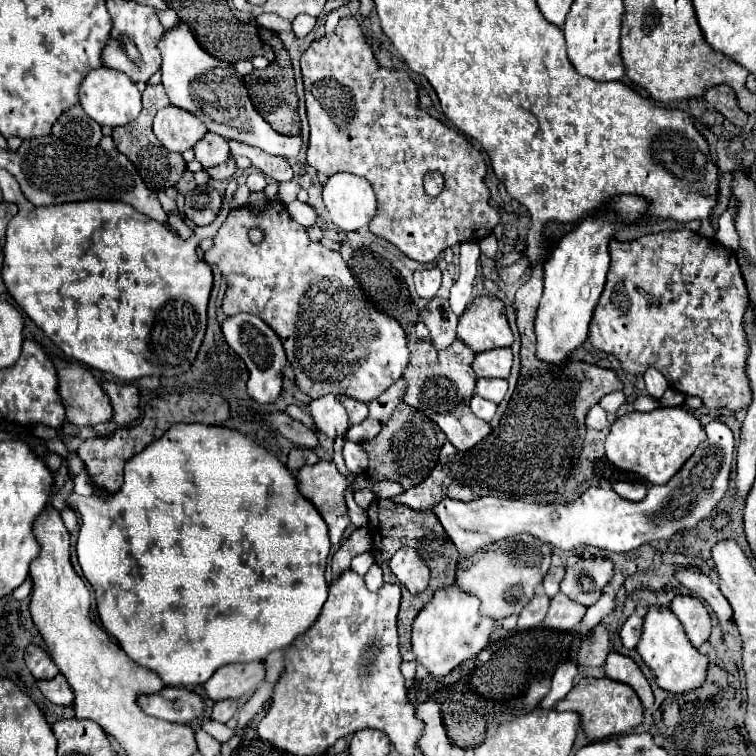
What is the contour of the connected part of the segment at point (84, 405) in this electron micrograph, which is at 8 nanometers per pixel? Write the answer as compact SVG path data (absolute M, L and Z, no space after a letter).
M55 358L55 368L59 376L59 394L71 424L95 426L113 418L109 396L85 366Z

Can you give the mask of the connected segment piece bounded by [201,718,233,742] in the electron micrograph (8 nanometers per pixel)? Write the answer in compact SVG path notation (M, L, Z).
M209 718L201 722L201 728L205 728L215 740L219 742L227 742L231 736L233 736L233 730L229 730L225 724L217 724L217 722L211 722Z

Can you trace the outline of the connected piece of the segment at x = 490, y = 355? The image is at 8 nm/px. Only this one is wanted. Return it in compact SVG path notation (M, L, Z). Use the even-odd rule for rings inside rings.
M495 348L475 356L473 370L483 378L509 378L513 354L511 348Z

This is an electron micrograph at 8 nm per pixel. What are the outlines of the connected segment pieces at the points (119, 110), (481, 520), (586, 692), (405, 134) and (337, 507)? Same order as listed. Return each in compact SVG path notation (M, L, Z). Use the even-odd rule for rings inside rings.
M99 68L87 74L79 90L79 102L97 124L111 128L129 124L141 112L141 92L137 90L137 86L123 72L115 72L111 68Z
M709 422L705 426L707 440L693 452L683 468L663 486L651 486L645 500L627 502L619 498L613 488L587 488L571 504L525 504L521 500L483 496L473 502L459 502L443 498L433 514L443 524L443 530L457 546L461 556L471 556L483 546L515 534L531 534L549 542L561 550L573 550L577 546L597 546L613 552L627 552L647 544L651 540L667 540L677 530L697 526L709 518L717 502L725 496L729 486L731 462L733 462L733 432L721 422Z
M581 678L569 694L555 704L555 710L573 710L581 718L583 732L589 740L603 740L615 734L623 734L637 728L643 722L643 706L631 686L615 682L611 678Z
M341 18L331 34L313 40L301 54L301 74L311 126L307 162L325 176L351 172L371 182L377 194L377 214L369 222L369 230L375 236L389 240L405 256L425 264L437 260L445 248L469 240L483 240L499 224L499 212L489 204L491 194L483 184L487 166L479 150L475 150L459 130L419 110L417 86L411 76L405 70L385 70L377 64L373 48L363 36L357 18ZM427 172L441 172L445 178L445 190L435 198L427 196L423 190L423 176Z
M321 460L313 466L303 466L295 480L299 492L319 510L327 522L331 542L339 544L345 528L351 522L343 498L349 480L335 468L335 462L327 460Z

